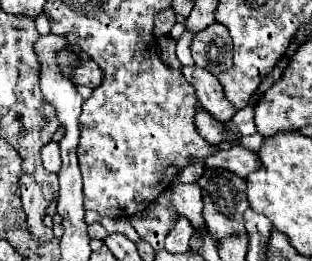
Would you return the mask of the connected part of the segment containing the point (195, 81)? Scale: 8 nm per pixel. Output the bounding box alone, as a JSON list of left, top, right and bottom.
[180,66,234,122]

